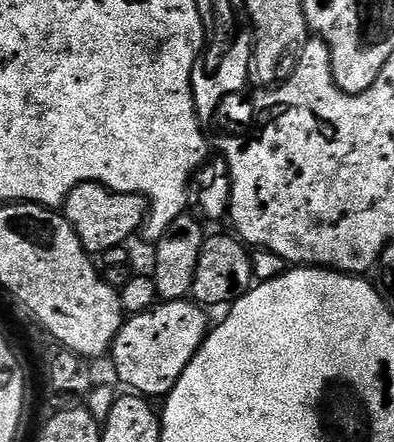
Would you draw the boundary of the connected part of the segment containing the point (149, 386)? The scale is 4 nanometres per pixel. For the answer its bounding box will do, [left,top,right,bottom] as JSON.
[110,299,210,398]

